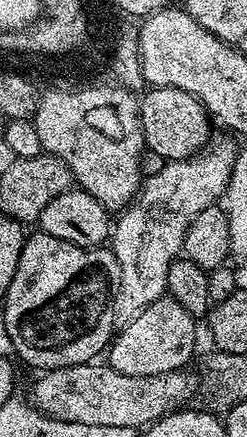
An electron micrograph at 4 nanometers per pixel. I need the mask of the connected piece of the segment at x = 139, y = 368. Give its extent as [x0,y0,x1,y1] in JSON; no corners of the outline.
[105,296,196,376]

